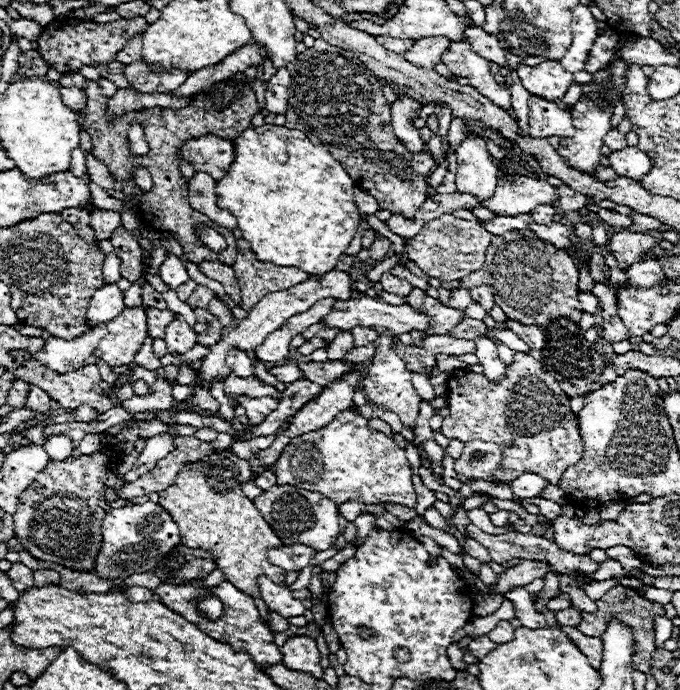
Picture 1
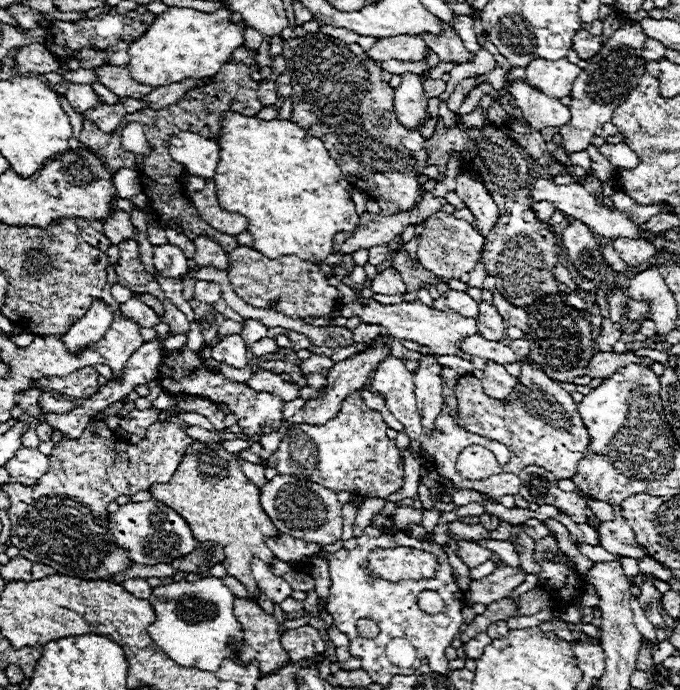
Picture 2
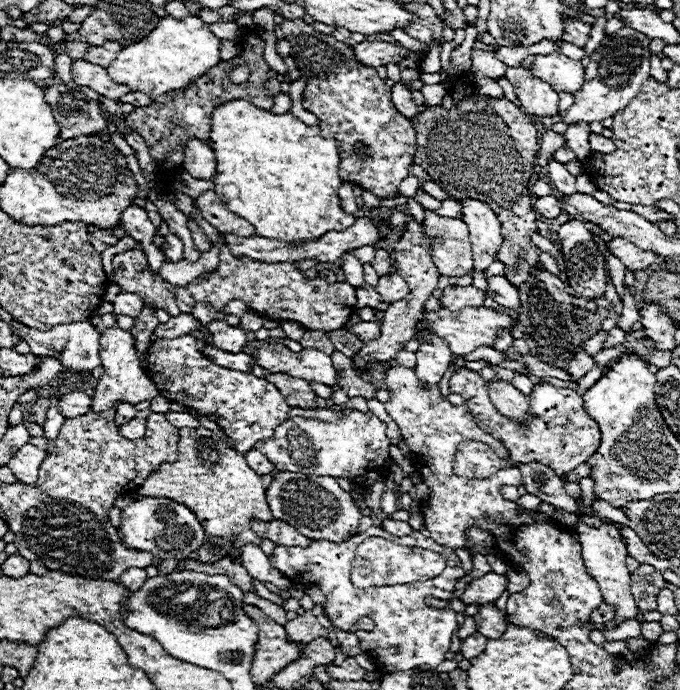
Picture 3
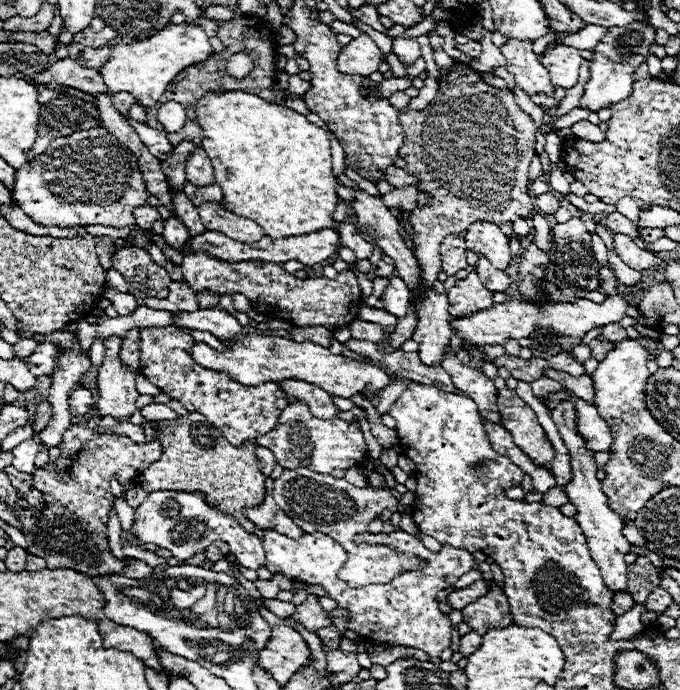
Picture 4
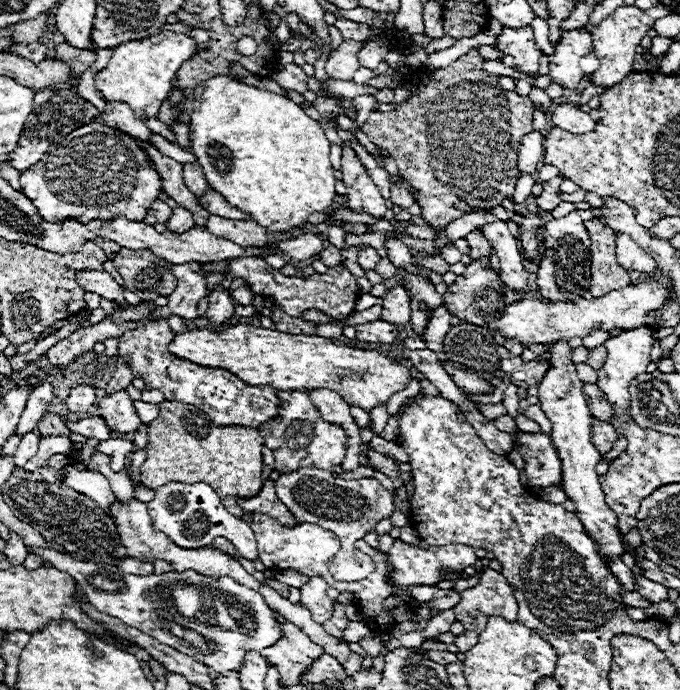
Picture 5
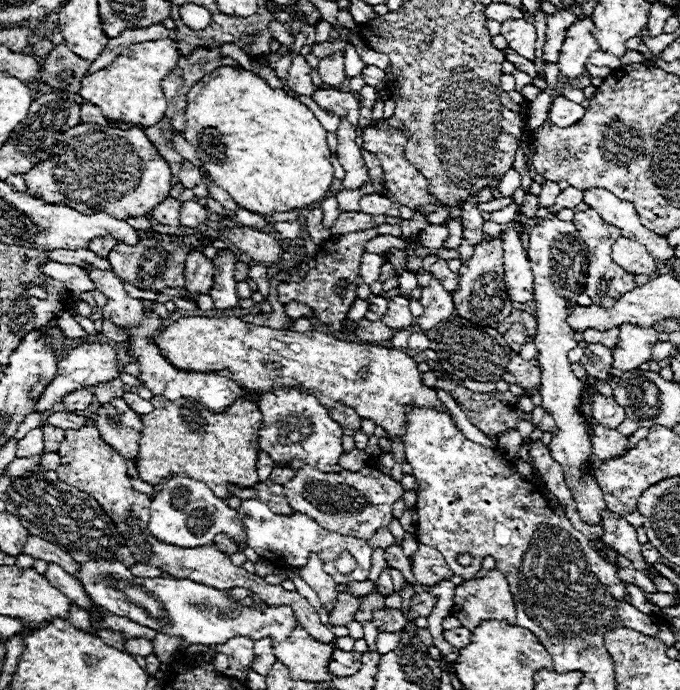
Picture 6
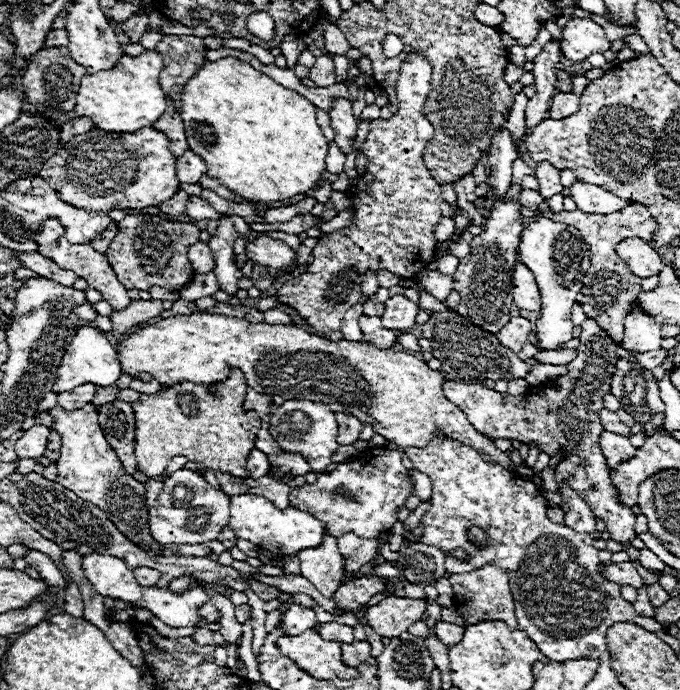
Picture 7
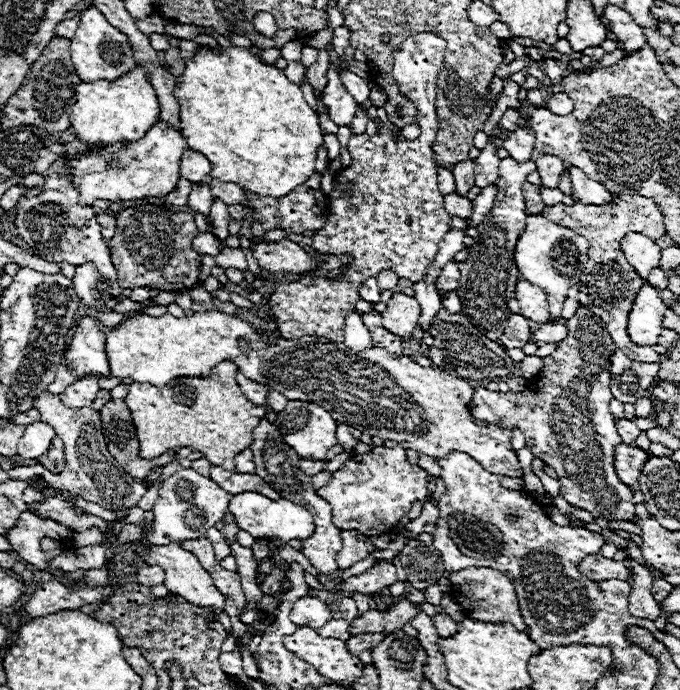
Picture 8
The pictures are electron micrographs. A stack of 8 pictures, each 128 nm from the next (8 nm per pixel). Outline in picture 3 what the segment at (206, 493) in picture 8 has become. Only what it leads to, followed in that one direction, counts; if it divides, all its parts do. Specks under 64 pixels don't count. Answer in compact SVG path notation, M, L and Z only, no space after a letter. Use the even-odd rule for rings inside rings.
M140 498L132 502L128 508L122 510L120 528L124 532L124 542L128 544L128 548L152 552L156 558L162 560L186 558L190 552L198 550L208 538L196 514L188 506L170 498ZM246 544L242 548L242 564L244 564L244 568L248 570L248 574L252 578L258 578L262 582L272 582L274 586L278 586L282 590L286 590L286 588L292 586L290 580L284 574L276 572L276 568L270 566L266 554L256 544Z

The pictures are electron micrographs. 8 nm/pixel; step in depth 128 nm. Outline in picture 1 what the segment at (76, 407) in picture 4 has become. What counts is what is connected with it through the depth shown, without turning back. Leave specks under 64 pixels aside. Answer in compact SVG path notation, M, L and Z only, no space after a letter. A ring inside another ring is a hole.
M32 386L30 388L30 394L28 394L28 402L26 402L26 408L30 408L30 410L34 410L34 412L48 412L50 408L52 408L52 398L44 392L44 390L40 390L40 388L36 388L36 386Z

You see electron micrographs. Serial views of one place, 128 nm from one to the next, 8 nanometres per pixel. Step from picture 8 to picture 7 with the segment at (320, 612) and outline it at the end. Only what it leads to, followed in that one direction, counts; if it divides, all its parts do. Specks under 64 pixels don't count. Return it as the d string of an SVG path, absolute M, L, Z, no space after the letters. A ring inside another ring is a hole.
M292 604L280 618L284 622L284 632L288 636L296 636L308 628L314 628L318 624L318 618L316 618L316 612L312 608L306 608L306 606L296 606Z

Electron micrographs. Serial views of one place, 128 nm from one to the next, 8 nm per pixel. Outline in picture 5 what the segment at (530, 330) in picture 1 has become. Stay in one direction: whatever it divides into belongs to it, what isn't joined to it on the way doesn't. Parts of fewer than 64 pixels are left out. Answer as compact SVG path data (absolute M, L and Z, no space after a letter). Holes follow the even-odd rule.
M478 226L474 232L470 232L470 234L466 236L466 240L468 240L468 244L470 244L470 258L472 258L472 260L476 260L476 258L480 258L480 256L490 256L490 246L488 246L488 240L486 240L486 236L482 234L480 226Z

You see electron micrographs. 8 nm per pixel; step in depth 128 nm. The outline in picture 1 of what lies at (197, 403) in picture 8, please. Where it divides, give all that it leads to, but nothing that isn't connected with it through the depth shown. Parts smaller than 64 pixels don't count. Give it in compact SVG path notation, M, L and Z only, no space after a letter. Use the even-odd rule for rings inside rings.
M214 452L198 462L182 466L176 476L176 484L160 492L158 504L168 510L180 526L182 542L188 546L212 550L216 556L216 566L226 574L226 580L234 584L240 592L252 596L258 602L256 606L264 616L264 622L268 622L268 606L260 596L256 580L260 574L266 574L270 580L276 580L276 584L284 582L286 572L272 566L266 558L266 548L276 548L282 544L282 540L262 518L254 502L244 496L242 484L234 476L240 476L238 466L222 454Z

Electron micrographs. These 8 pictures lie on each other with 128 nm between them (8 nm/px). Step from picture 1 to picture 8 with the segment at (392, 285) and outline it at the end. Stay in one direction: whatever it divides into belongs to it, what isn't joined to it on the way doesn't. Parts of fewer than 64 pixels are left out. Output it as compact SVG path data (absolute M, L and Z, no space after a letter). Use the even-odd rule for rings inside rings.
M396 292L388 300L388 308L382 312L382 318L384 328L388 328L392 334L400 338L410 338L420 318L420 306L412 296Z

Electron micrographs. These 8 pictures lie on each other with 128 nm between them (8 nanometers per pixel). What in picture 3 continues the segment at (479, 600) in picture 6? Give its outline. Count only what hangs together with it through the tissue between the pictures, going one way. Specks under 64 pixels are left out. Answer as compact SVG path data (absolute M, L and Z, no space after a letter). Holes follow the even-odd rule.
M482 604L480 610L474 614L474 622L478 626L478 632L488 636L488 638L496 638L500 634L504 634L506 630L506 618L504 612L498 610L498 606L492 604Z

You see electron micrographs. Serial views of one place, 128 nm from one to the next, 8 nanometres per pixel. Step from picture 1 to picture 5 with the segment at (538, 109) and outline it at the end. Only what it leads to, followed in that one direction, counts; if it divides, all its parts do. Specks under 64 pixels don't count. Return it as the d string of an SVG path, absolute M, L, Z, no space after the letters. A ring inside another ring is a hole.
M532 26L524 28L504 28L502 34L498 36L498 44L502 52L514 58L516 66L522 72L536 72L538 70L538 60L540 60L540 50L536 48L534 42L534 32Z

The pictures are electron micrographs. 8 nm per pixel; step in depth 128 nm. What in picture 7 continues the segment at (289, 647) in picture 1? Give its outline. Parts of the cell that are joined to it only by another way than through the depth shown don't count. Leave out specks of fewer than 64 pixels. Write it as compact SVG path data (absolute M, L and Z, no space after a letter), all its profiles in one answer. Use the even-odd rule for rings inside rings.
M324 528L322 544L316 548L300 550L298 558L300 558L302 576L310 580L326 598L332 598L336 588L340 586L344 568L342 568L342 558L338 554L336 538L328 534L328 528Z

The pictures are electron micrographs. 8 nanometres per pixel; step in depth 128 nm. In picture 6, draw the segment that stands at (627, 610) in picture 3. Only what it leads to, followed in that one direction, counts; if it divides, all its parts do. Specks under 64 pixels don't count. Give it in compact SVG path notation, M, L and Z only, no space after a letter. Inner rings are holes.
M552 216L544 218L528 232L528 260L534 272L534 318L538 322L534 344L538 348L538 366L542 372L542 406L554 416L556 426L560 428L560 432L552 434L550 456L564 468L564 476L568 480L568 488L572 488L572 496L580 512L580 518L588 524L600 522L600 510L606 508L602 490L598 488L596 478L592 474L582 474L582 462L594 460L594 454L588 436L588 424L578 414L584 384L574 376L568 362L568 352L576 348L578 342L574 340L574 330L566 322L574 308L574 302L570 298L576 298L576 294L584 294L588 248L584 240L580 240L580 232L576 232L576 226L572 222L564 222Z

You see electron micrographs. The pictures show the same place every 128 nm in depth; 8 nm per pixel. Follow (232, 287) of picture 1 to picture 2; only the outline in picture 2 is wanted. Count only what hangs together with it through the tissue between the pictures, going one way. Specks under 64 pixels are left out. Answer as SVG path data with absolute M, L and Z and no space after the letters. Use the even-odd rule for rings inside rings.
M196 236L194 238L196 244L196 254L194 254L194 262L200 266L216 266L222 270L228 270L228 258L224 248L210 240L208 236Z

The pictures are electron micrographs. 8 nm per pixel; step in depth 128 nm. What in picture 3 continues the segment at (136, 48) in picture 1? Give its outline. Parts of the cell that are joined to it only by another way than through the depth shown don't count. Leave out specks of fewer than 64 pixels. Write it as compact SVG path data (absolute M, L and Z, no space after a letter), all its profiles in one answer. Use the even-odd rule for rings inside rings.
M108 42L108 44L102 44L102 46L90 46L84 60L90 62L90 64L98 64L102 68L108 68L108 64L116 58L116 52L120 48L122 46L116 44L116 42Z

